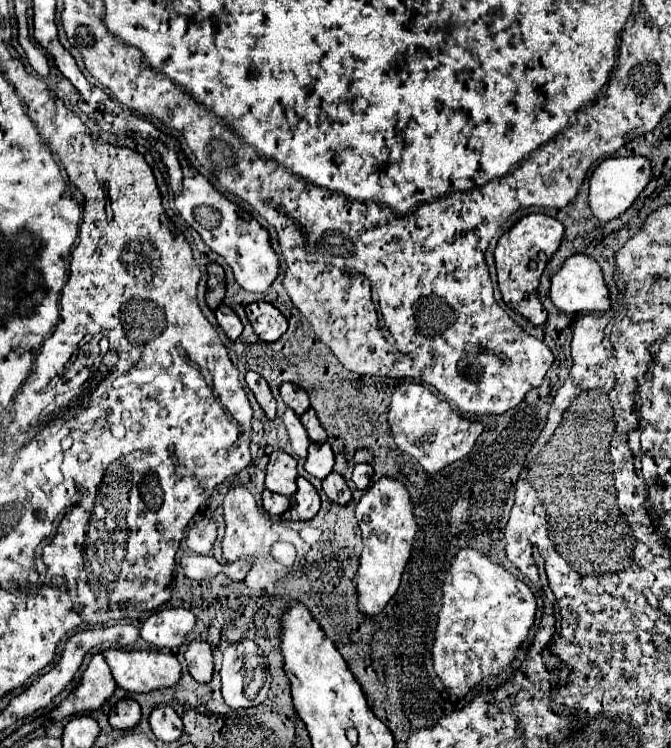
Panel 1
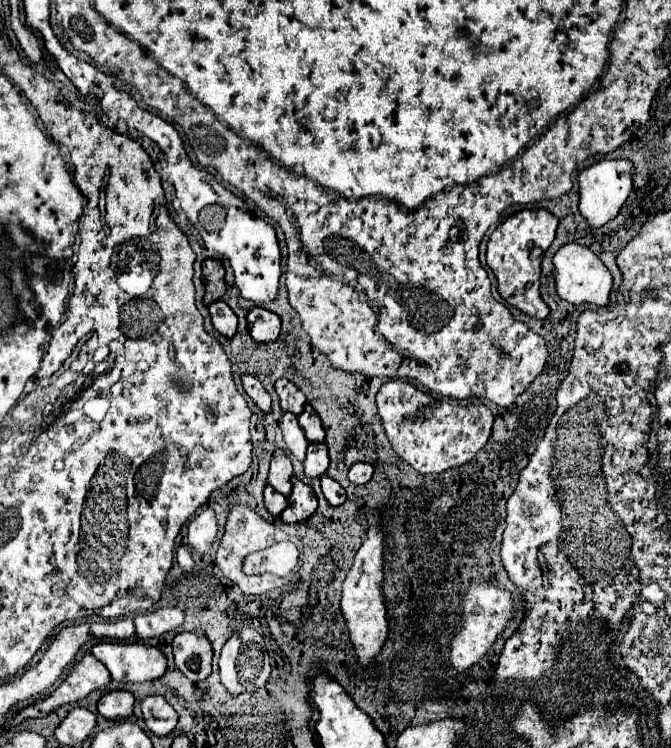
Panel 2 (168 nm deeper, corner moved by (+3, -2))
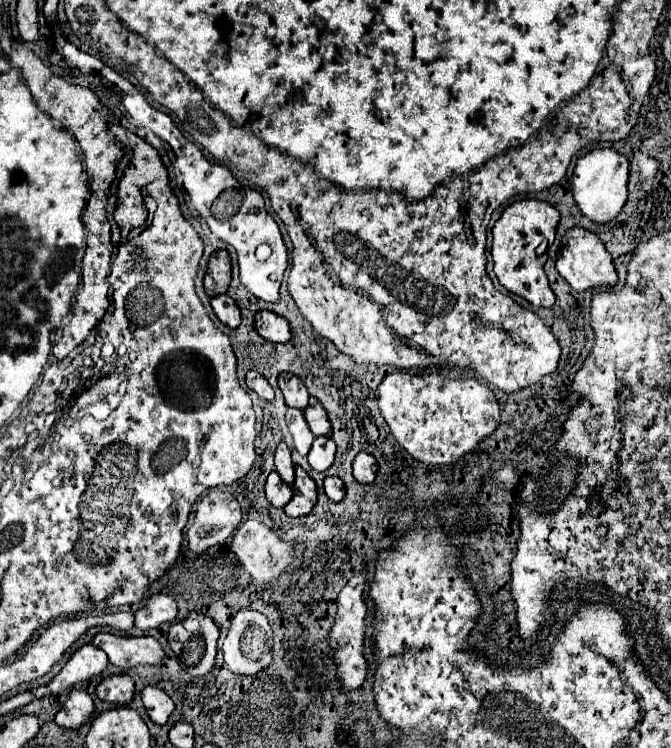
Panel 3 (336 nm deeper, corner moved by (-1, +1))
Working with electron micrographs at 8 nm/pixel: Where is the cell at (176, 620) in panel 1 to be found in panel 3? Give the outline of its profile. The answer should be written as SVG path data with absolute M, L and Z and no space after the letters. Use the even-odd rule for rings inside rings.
M157 594L135 612L135 628L147 632L165 622L175 622L175 616L177 616L177 602L171 596Z

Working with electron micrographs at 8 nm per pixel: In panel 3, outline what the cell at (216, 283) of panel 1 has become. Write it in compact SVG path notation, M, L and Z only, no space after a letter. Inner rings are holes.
M217 250L209 258L209 268L205 272L205 292L209 298L227 292L231 282L231 258L225 250Z

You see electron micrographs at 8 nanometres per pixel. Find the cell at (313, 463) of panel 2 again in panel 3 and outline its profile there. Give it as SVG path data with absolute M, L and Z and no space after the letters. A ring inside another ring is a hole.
M315 438L309 454L307 454L307 460L309 460L309 466L313 470L327 470L331 464L333 464L333 458L335 458L335 442L331 438Z

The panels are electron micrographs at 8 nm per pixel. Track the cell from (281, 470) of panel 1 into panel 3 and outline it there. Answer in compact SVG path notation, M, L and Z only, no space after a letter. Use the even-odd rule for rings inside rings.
M281 442L277 446L277 452L275 452L275 470L277 474L281 476L283 482L287 482L289 486L293 484L293 462L291 462L291 450L287 448L285 442Z

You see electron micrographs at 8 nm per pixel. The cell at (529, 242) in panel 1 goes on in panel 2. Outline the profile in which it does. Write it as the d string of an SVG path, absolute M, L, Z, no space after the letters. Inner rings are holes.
M523 209L513 215L509 215L493 233L487 245L487 265L497 277L499 295L519 311L545 319L549 313L549 307L539 295L539 273L541 273L541 259L529 259L529 253L533 247L541 247L547 251L547 247L555 239L559 219L549 213L547 209Z

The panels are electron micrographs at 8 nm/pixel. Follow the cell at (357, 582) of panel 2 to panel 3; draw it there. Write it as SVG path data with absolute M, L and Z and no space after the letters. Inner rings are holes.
M359 572L355 574L345 588L341 590L339 598L337 598L337 616L335 616L335 624L329 632L329 644L333 648L333 660L337 662L339 668L339 678L345 690L353 690L359 688L365 678L367 678L367 670L369 670L369 662L363 654L365 650L365 618L367 618L367 604L363 598L363 590L365 590L365 582L367 582L367 572Z

